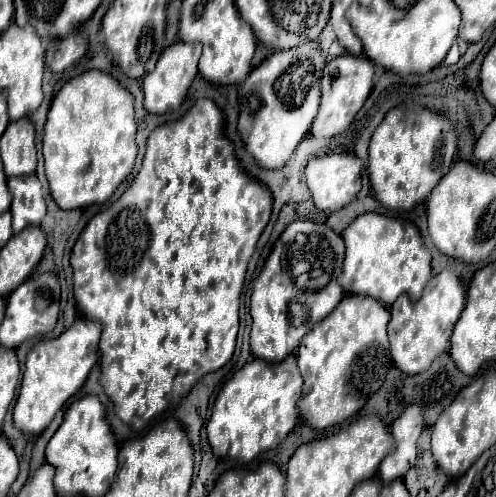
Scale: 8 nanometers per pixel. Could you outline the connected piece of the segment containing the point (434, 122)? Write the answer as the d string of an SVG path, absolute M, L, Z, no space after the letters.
M390 109L370 141L368 177L372 193L384 207L412 209L416 203L422 203L448 173L454 155L456 131L444 115L432 113L430 109Z

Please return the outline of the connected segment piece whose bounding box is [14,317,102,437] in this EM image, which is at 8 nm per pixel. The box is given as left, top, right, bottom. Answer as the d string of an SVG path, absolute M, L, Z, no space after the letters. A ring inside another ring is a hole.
M76 319L58 339L42 341L32 347L26 359L26 371L20 385L20 395L14 405L14 427L22 433L38 437L54 419L58 409L84 385L88 373L98 363L98 341L102 325L90 319Z

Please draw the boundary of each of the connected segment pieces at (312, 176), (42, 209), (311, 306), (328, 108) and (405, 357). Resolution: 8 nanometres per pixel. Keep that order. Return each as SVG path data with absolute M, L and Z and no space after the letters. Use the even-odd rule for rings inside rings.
M328 153L322 157L314 157L306 165L306 183L312 191L314 205L322 211L338 211L348 205L362 187L362 161L356 155L348 153Z
M12 177L8 179L8 189L12 193L12 231L20 233L26 225L40 225L46 215L46 201L38 177Z
M296 221L286 227L272 255L266 259L260 277L254 281L254 291L250 297L250 347L254 357L270 363L282 361L298 349L300 339L318 321L334 311L344 297L344 291L336 279L342 271L342 261L344 241L324 223Z
M350 53L340 55L326 63L322 71L322 103L320 111L312 123L310 135L314 137L334 137L344 133L350 123L354 121L356 113L362 109L364 101L368 99L372 91L372 79L374 79L374 63L368 57L354 57Z
M442 271L440 275L434 275L428 281L422 297L414 303L406 295L398 297L398 301L394 301L390 309L392 319L388 323L390 353L394 365L406 375L416 375L426 371L432 365L432 361L446 351L452 329L464 309L464 303L466 303L466 291L460 279L452 271Z

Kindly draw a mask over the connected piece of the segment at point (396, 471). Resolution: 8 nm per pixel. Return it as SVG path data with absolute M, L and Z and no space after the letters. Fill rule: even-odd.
M410 405L390 427L394 437L394 453L390 453L380 463L380 481L396 481L406 475L406 471L414 465L418 455L418 437L424 429L422 409L418 405Z

